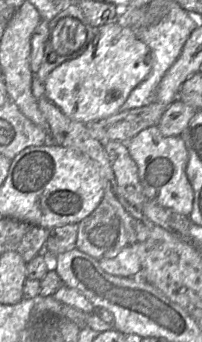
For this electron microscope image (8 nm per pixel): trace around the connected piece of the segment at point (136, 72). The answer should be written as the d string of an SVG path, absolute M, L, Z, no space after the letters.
M113 21L96 28L92 42L82 55L62 63L49 74L44 83L45 97L72 120L82 123L98 121L119 112L132 90L149 75L152 62L151 51L139 33Z

